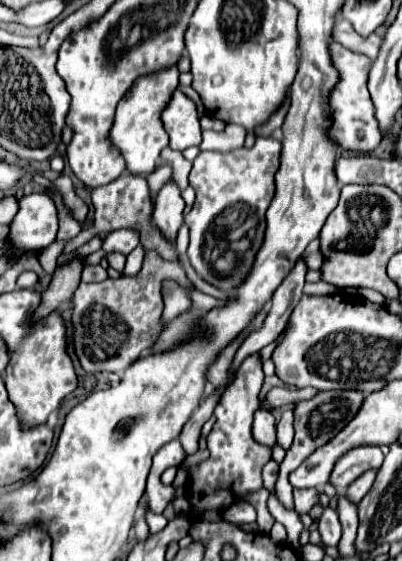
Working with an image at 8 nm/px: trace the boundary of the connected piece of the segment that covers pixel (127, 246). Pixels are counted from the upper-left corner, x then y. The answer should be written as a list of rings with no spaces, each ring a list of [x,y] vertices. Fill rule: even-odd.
[[[113,230],[113,234],[107,234],[107,238],[103,242],[103,250],[129,254],[137,244],[139,244],[137,230]]]

